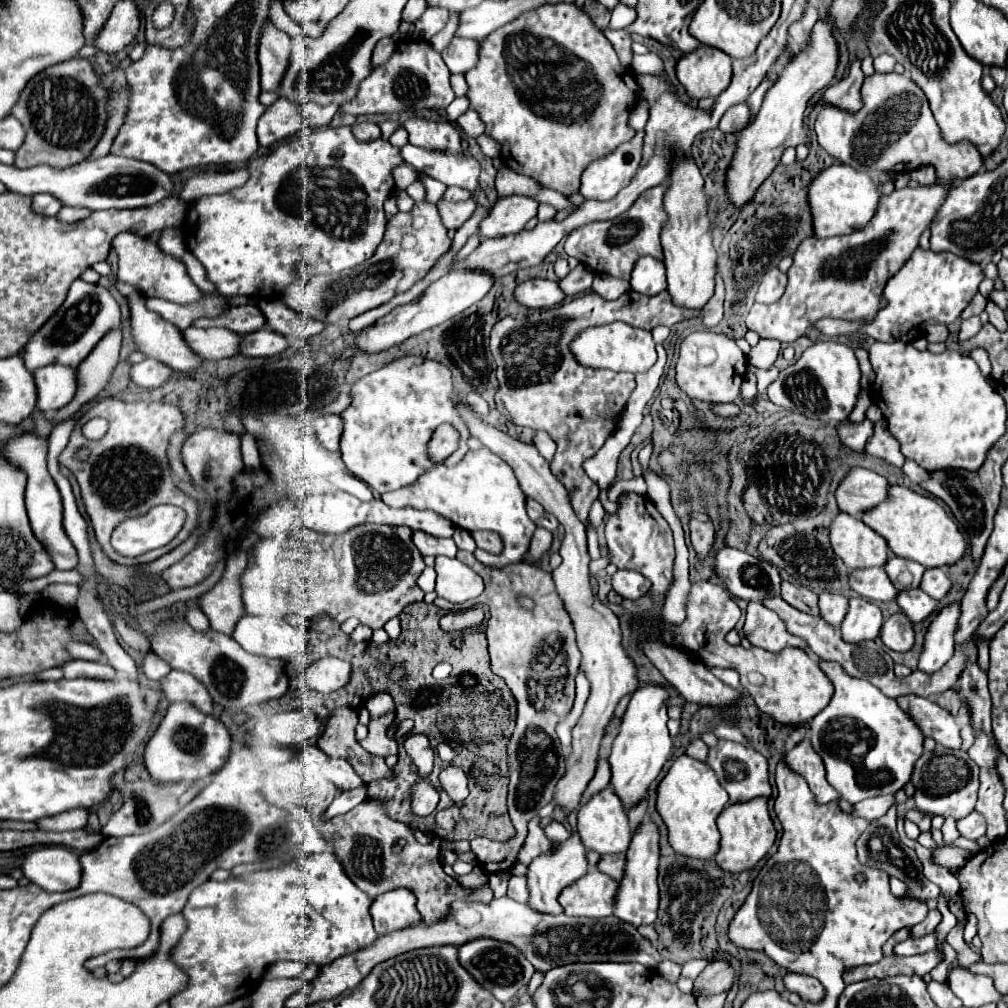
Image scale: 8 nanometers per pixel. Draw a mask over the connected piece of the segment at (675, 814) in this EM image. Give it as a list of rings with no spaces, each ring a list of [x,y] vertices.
[[[680,755],[674,759],[666,777],[658,785],[656,811],[660,813],[666,829],[670,847],[676,853],[694,859],[712,859],[718,851],[720,833],[716,829],[716,817],[728,803],[728,793],[718,783],[714,771],[688,755]]]

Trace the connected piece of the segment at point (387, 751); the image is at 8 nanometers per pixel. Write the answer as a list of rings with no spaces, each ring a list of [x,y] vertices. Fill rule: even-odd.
[[[384,713],[368,723],[368,737],[362,741],[364,749],[374,755],[394,755],[396,753],[396,739],[390,737],[386,731],[394,721],[394,713]]]

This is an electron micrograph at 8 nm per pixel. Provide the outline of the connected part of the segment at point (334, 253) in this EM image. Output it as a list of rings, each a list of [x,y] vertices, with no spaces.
[[[328,127],[328,129],[318,129],[306,137],[288,141],[278,145],[272,153],[264,155],[264,157],[254,157],[248,167],[250,167],[250,179],[246,181],[244,187],[238,187],[226,195],[210,195],[210,197],[202,197],[198,201],[192,203],[188,215],[186,215],[186,223],[184,223],[184,239],[188,249],[196,255],[196,259],[204,265],[208,279],[216,285],[216,289],[220,291],[220,295],[224,297],[232,297],[232,295],[246,295],[246,297],[266,297],[266,299],[276,299],[282,295],[282,291],[294,283],[294,279],[298,277],[312,277],[312,275],[326,275],[326,273],[342,273],[344,269],[354,269],[360,263],[364,263],[366,259],[370,259],[376,251],[376,247],[380,245],[382,237],[384,237],[384,229],[386,229],[386,217],[384,217],[384,201],[388,195],[394,193],[394,177],[392,171],[402,165],[404,159],[400,154],[400,149],[393,147],[388,140],[379,138],[378,140],[356,141],[352,131],[348,127]]]

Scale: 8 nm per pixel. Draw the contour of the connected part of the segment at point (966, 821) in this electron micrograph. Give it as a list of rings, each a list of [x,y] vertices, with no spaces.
[[[972,811],[970,815],[958,819],[956,821],[956,827],[958,827],[958,831],[960,831],[962,837],[974,839],[974,841],[986,833],[986,823],[984,823],[982,815],[976,813],[976,811]]]

